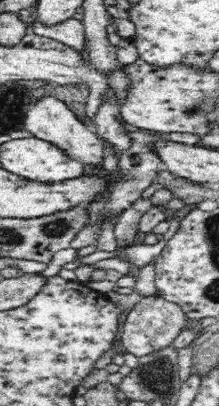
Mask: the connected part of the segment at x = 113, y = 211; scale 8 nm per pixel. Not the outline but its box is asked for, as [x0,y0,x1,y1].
[70,130,164,250]

